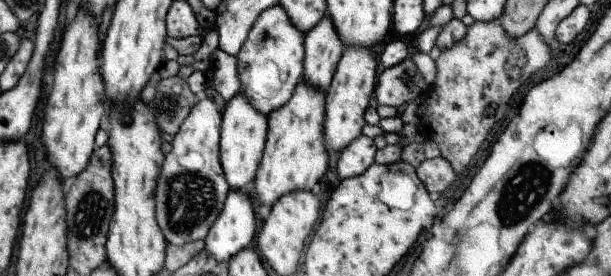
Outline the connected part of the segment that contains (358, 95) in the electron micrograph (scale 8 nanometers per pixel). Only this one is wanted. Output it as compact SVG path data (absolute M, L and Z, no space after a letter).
M347 46L337 62L331 83L326 90L323 112L323 144L325 150L341 151L351 140L361 135L364 113L369 106L369 97L375 87L375 56L369 48Z

